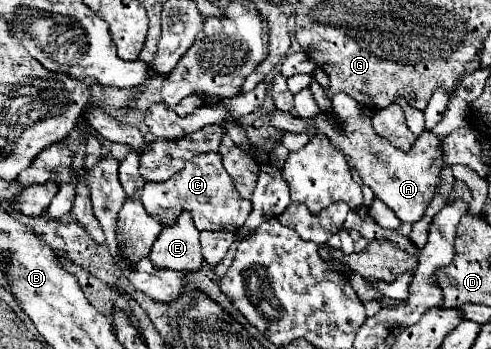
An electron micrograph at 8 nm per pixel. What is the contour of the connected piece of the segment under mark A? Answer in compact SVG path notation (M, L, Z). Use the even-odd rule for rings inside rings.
M339 93L333 97L331 111L321 111L313 119L293 117L291 113L277 109L273 111L271 123L279 131L305 133L307 129L317 129L317 133L327 135L333 147L337 147L337 151L345 155L347 163L359 173L361 181L369 185L375 197L379 197L387 207L391 207L403 223L415 223L417 219L421 219L421 215L425 213L425 207L429 205L429 199L433 199L441 183L441 171L445 167L443 139L439 139L431 131L423 131L415 139L409 151L395 149L387 139L381 139L381 135L373 131L371 117L365 115L363 107L357 105L355 99L349 99L349 95L345 93Z

